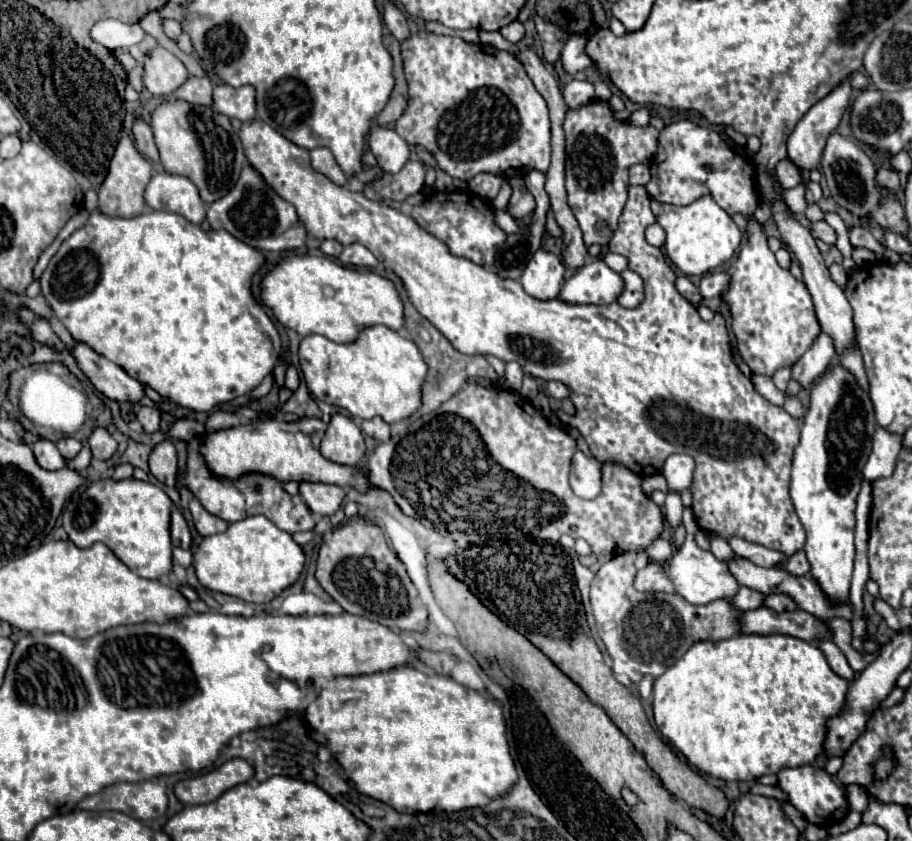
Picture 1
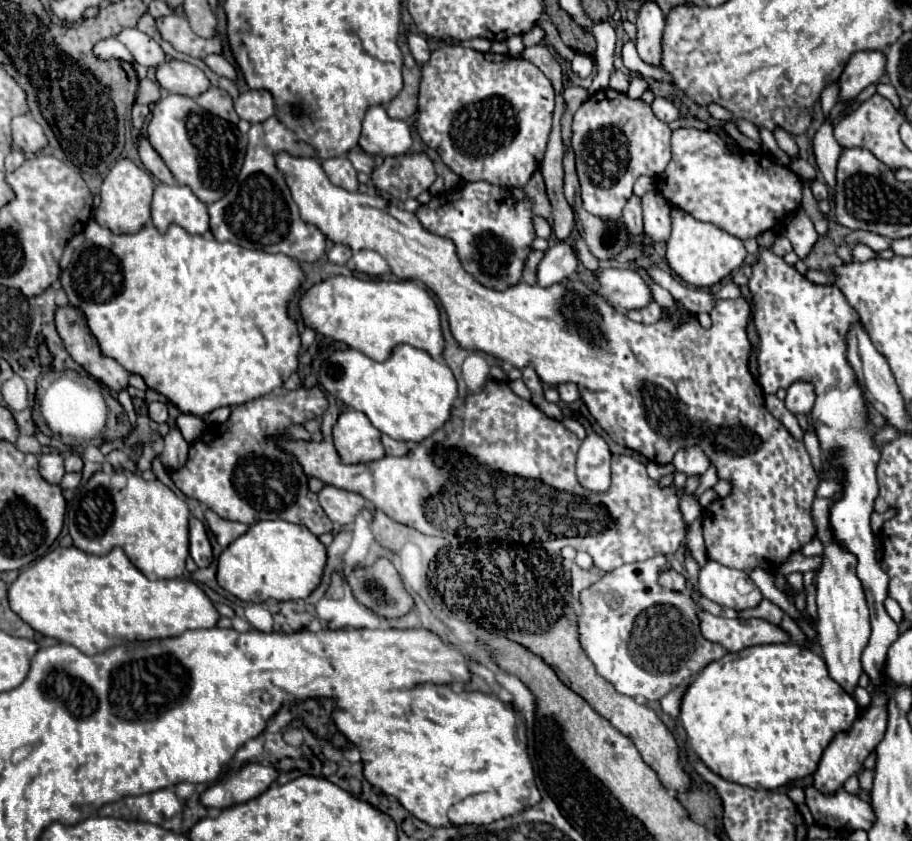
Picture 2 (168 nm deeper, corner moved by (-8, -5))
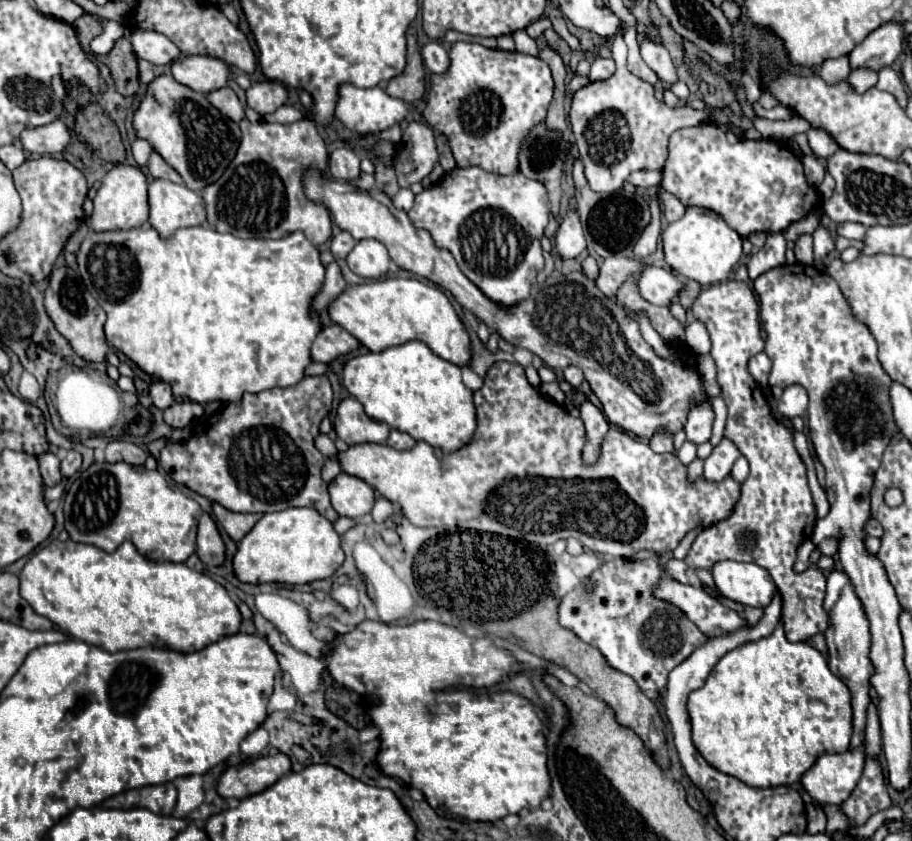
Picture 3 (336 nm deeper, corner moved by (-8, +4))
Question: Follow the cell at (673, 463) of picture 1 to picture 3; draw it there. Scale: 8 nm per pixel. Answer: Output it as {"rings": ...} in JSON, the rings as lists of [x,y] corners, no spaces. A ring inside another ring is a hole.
{"rings":[[[705,399],[689,411],[689,417],[687,417],[687,423],[685,423],[687,441],[693,441],[695,445],[701,445],[701,443],[709,441],[713,421],[715,421],[713,405],[711,405],[709,399]]]}

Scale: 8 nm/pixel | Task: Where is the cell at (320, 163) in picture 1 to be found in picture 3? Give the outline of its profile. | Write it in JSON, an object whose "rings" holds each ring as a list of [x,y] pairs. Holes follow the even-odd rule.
{"rings":[[[339,147],[329,155],[329,173],[335,181],[355,181],[361,175],[359,157],[349,147]]]}

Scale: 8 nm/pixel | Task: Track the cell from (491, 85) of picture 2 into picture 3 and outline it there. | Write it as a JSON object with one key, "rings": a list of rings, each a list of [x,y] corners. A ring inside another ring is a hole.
{"rings":[[[455,43],[449,57],[449,71],[431,75],[431,89],[423,111],[425,121],[447,135],[459,167],[471,167],[475,157],[475,165],[485,171],[517,173],[521,137],[525,137],[537,121],[545,121],[547,107],[553,99],[549,65],[539,57],[487,49],[477,43]]]}

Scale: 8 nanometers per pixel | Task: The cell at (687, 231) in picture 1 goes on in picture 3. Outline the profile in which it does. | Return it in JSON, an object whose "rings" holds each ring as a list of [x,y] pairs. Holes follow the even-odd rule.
{"rings":[[[689,207],[681,221],[667,225],[661,239],[665,249],[665,261],[669,263],[669,267],[679,275],[693,279],[701,285],[725,281],[741,259],[743,241],[739,233],[735,233],[717,213],[701,207]]]}

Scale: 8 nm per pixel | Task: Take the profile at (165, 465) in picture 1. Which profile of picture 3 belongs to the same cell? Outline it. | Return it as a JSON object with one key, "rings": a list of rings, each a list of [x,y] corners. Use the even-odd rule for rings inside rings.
{"rings":[[[183,401],[183,403],[173,403],[165,409],[165,421],[171,427],[187,427],[191,419],[203,417],[203,407],[195,401]]]}

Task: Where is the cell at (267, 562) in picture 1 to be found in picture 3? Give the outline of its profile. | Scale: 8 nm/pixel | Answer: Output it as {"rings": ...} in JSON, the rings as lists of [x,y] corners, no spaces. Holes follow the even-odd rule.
{"rings":[[[289,507],[279,513],[267,513],[257,521],[257,525],[239,543],[233,567],[235,575],[243,583],[301,585],[331,577],[343,561],[345,553],[333,523],[311,507]]]}

